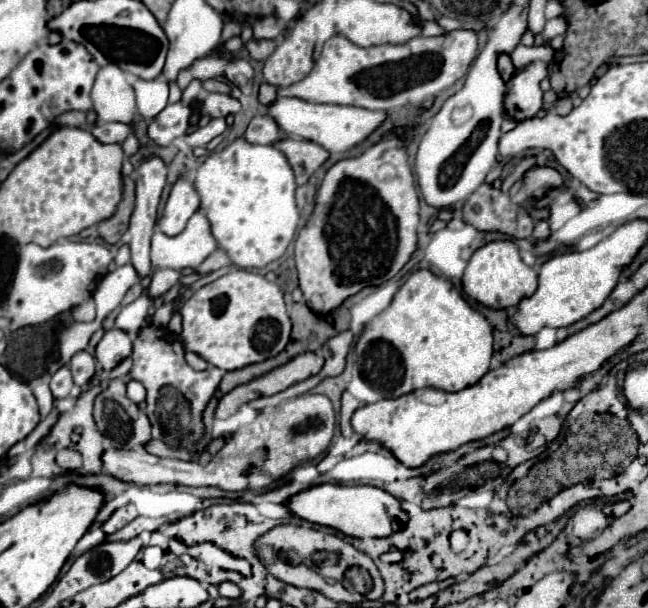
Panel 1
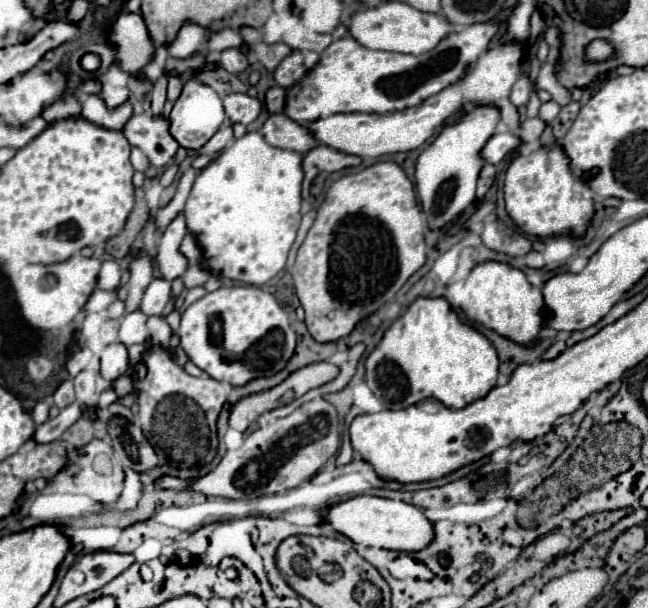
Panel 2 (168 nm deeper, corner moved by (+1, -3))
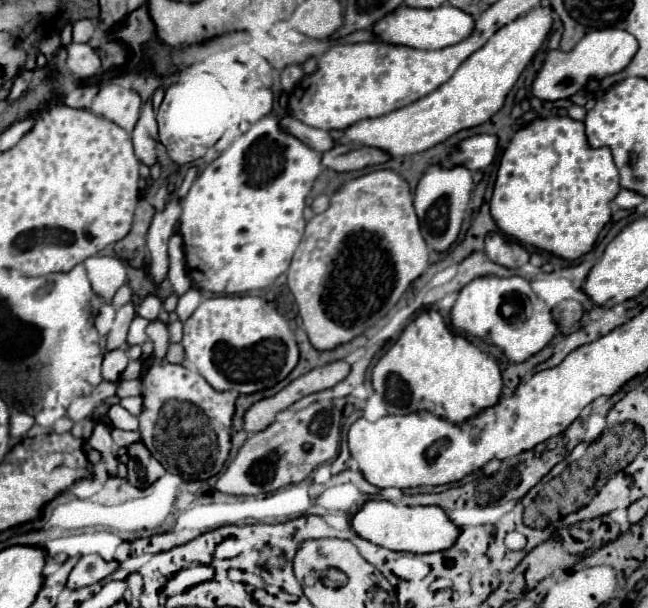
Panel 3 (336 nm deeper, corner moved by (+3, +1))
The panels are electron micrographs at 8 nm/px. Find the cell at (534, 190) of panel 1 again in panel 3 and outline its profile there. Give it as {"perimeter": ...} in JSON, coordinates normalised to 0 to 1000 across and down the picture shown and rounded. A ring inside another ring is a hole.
{"perimeter":[[[852,189],[846,196],[827,196],[815,209],[793,219],[772,262],[772,294],[765,294],[756,340],[765,370],[784,390],[883,429],[914,410],[923,383],[941,363],[938,334],[954,314],[954,278],[938,242],[910,245],[898,199]]]}

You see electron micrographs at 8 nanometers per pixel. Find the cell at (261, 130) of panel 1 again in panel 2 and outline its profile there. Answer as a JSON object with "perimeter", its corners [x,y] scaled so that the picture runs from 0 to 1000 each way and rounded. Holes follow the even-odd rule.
{"perimeter":[[[438,186],[417,189],[404,209],[404,219],[417,238],[432,245],[448,245],[466,255],[472,255],[478,245],[491,238],[491,232],[485,229],[481,215],[472,206],[451,199]]]}

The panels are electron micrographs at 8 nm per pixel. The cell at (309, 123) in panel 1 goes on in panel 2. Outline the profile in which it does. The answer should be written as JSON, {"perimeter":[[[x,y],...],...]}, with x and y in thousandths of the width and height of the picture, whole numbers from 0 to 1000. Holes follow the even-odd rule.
{"perimeter":[[[775,71],[753,81],[747,90],[738,94],[735,107],[701,140],[682,146],[679,153],[654,163],[648,173],[623,179],[623,183],[605,183],[605,186],[522,186],[512,192],[491,196],[478,202],[481,222],[491,229],[491,235],[500,235],[512,245],[552,255],[552,258],[586,258],[586,255],[605,255],[605,252],[630,252],[648,245],[670,219],[679,212],[698,189],[713,183],[719,173],[728,176],[765,176],[772,179],[775,206],[781,206],[787,215],[796,215],[802,209],[799,183],[787,166],[787,146],[796,137],[802,123],[802,107],[809,94],[812,77],[806,71]]]}

